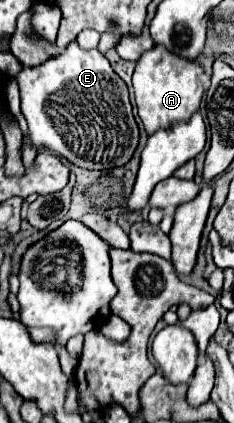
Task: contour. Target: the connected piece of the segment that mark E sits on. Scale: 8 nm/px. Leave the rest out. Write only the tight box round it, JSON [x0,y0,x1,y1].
[16,40,140,170]

